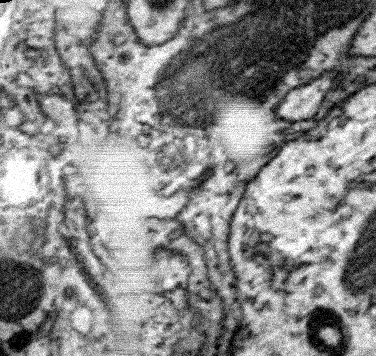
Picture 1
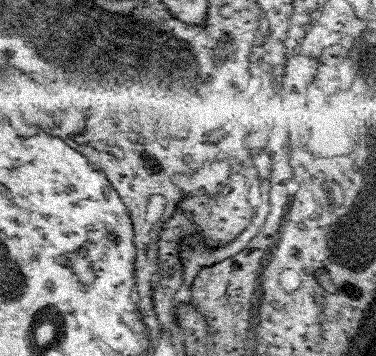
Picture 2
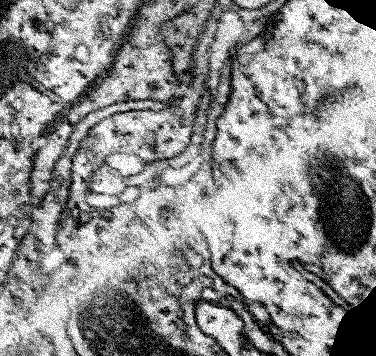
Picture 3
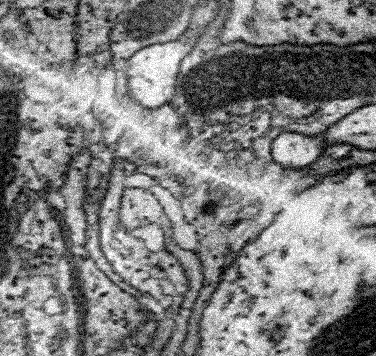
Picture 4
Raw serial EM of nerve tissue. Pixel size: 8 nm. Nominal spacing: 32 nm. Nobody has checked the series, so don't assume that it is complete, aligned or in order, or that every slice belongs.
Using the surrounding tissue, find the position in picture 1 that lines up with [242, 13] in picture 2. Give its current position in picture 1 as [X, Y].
[102, 44]

